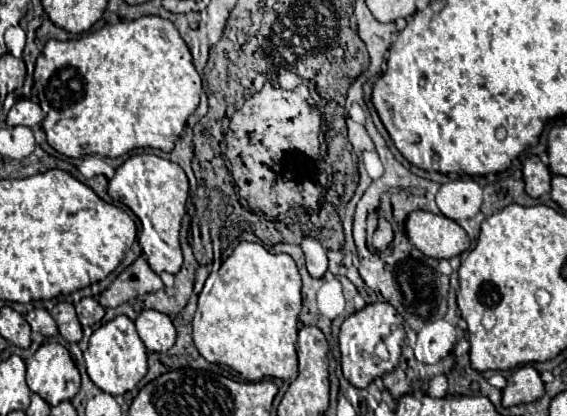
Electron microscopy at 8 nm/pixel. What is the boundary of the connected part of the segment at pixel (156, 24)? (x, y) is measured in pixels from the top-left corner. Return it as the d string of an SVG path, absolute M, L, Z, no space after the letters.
M142 16L138 20L130 20L130 22L118 22L118 24L106 24L104 28L84 34L76 40L50 40L42 54L36 60L36 70L34 70L34 90L38 94L38 102L40 108L46 112L46 120L42 122L42 128L46 132L48 144L58 150L64 156L70 158L82 158L82 156L108 156L108 158L118 158L124 156L126 152L134 150L134 148L158 148L164 152L170 152L174 148L174 142L178 140L178 136L182 134L188 116L198 108L198 98L200 98L200 90L202 90L202 80L192 64L192 56L188 46L184 44L184 40L180 38L178 30L174 28L174 24L170 20L164 20L160 16Z

